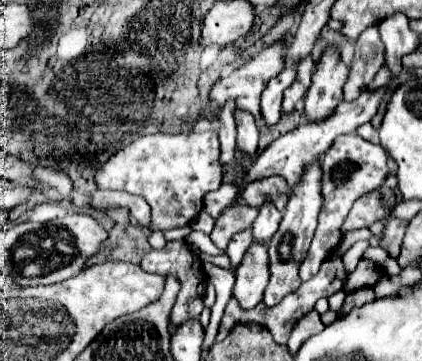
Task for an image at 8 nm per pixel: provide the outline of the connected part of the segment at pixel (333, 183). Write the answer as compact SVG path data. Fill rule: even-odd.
M351 133L351 135L341 135L335 139L335 143L323 153L323 159L319 159L321 165L321 195L323 195L323 207L319 213L319 225L313 237L313 243L307 251L305 261L299 267L299 277L301 281L311 279L313 275L319 273L321 263L339 247L341 243L341 225L345 217L349 215L353 203L369 193L379 189L387 175L389 175L389 165L387 165L387 153L383 151L381 145L373 145L365 141L363 137Z

